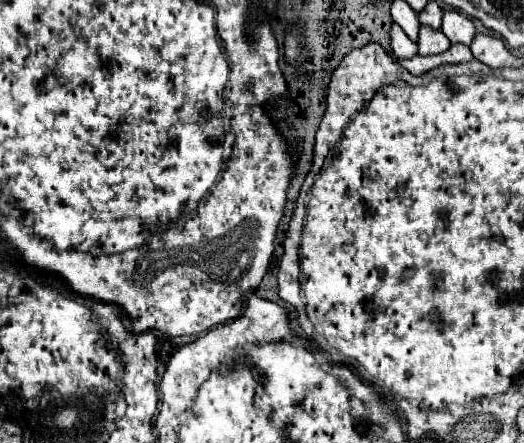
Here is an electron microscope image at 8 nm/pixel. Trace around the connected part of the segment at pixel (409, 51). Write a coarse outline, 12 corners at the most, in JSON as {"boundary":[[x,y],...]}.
{"boundary":[[395,23],[391,27],[391,49],[397,59],[417,55],[413,43]]}

